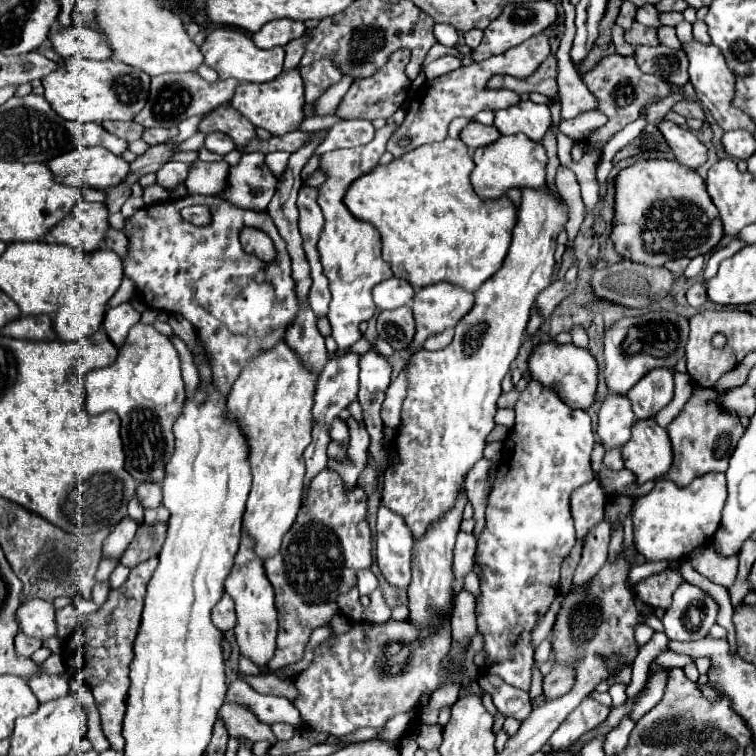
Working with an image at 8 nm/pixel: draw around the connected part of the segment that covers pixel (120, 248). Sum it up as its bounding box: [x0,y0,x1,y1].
[104,227,128,257]

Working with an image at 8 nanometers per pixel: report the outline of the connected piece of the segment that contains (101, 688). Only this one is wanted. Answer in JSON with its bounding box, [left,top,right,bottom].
[67,557,158,751]

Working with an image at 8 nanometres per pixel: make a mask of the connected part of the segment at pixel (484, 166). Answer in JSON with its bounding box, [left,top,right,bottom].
[472,135,546,199]

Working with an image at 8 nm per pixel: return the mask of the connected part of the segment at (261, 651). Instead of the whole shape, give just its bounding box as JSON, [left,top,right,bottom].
[226,531,278,665]

